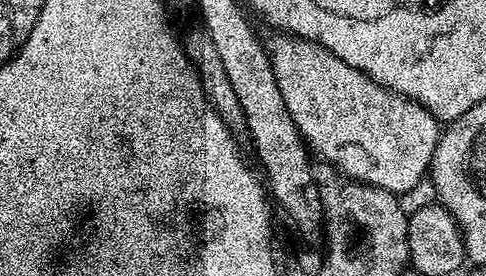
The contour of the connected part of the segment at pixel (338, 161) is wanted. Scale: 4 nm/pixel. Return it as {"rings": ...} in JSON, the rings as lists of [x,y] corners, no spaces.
{"rings":[[[277,34],[273,48],[271,44],[268,53],[279,94],[283,94],[283,102],[287,106],[287,114],[291,114],[295,126],[301,131],[301,139],[314,153],[317,151],[321,155],[324,163],[333,165],[336,171],[350,180],[359,180],[363,184],[386,188],[398,194],[411,190],[420,180],[426,179],[443,128],[437,117],[419,101],[383,86],[368,72],[359,71],[355,66],[343,62],[330,49],[304,40],[301,36]]]}

